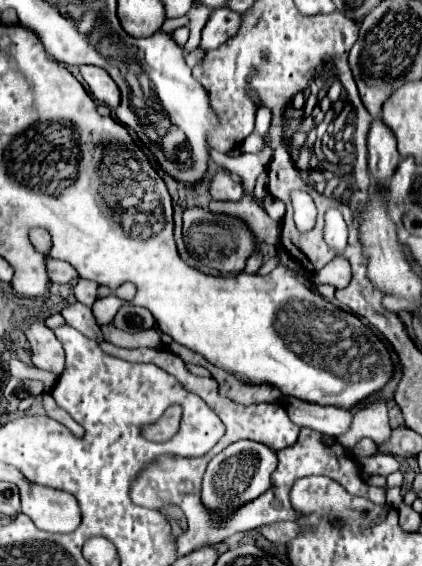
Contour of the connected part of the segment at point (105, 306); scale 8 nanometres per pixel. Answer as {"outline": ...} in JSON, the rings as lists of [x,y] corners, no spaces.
{"outline":[[[109,295],[104,298],[97,298],[94,302],[94,318],[100,326],[110,324],[112,318],[116,316],[116,312],[124,306],[126,302],[120,300],[116,295]]]}

